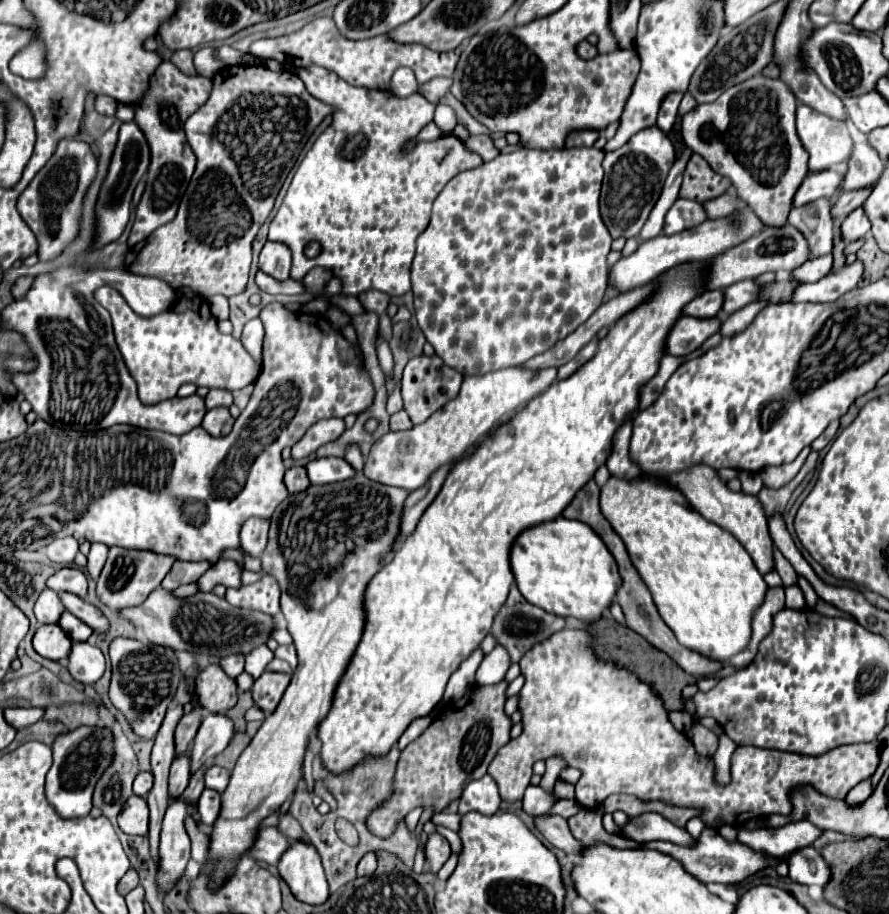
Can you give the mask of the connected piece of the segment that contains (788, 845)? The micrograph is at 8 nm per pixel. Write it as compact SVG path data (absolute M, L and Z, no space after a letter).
M790 821L784 827L762 827L762 829L738 829L738 841L748 845L750 849L754 849L756 853L766 853L768 857L774 859L782 859L784 855L812 845L814 839L820 835L822 831L812 825L810 821Z

